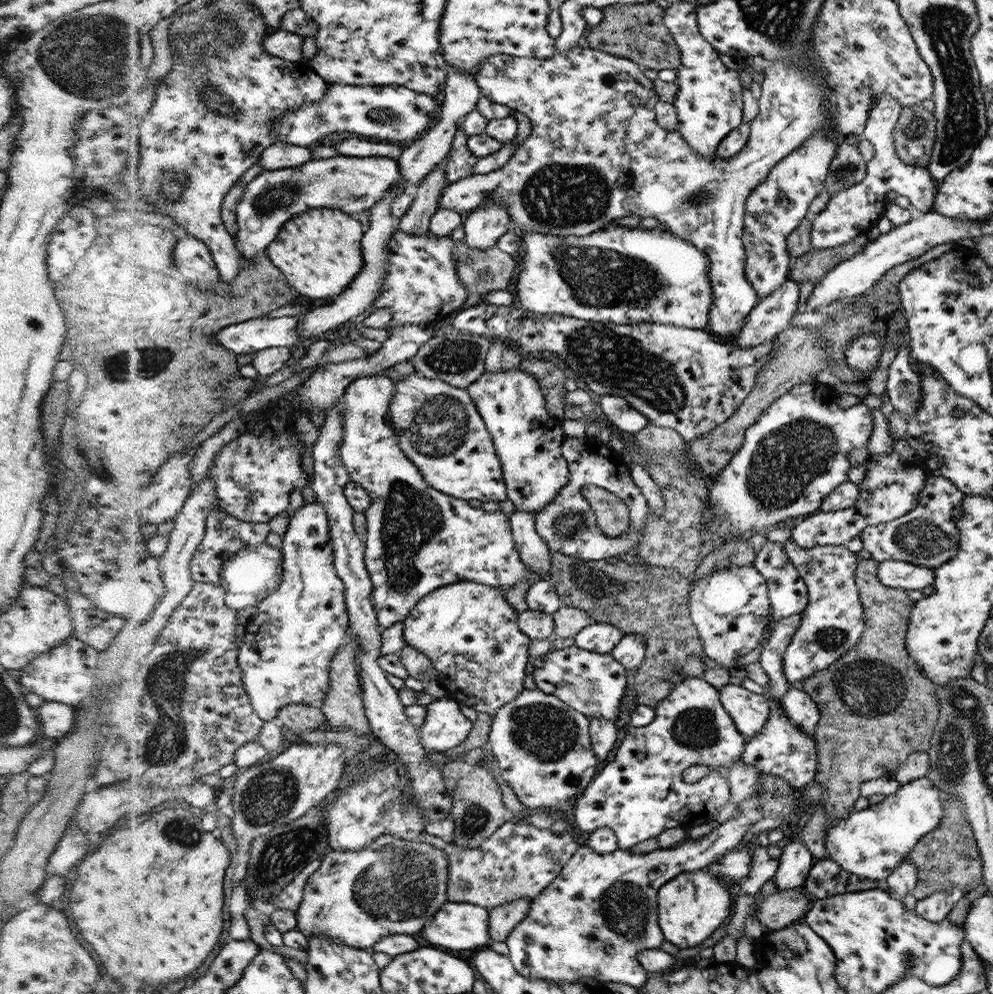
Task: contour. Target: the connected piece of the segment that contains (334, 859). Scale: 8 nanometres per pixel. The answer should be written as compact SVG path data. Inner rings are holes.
M384 834L376 839L374 844L371 844L364 850L354 852L342 852L341 850L332 850L323 859L323 865L320 870L316 872L315 876L308 881L308 887L305 892L305 899L303 900L302 907L297 913L299 920L299 929L308 936L319 934L319 936L326 936L326 939L334 940L334 943L366 949L375 947L377 943L385 936L388 935L415 935L421 938L423 927L435 919L436 914L444 904L448 903L448 883L450 882L449 862L445 852L441 848L436 848L431 844L426 844L420 840L404 840L391 834Z

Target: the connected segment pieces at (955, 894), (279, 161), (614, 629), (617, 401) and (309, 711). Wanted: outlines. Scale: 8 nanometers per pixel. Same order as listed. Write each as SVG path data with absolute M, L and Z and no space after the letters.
M950 886L946 891L936 892L918 900L915 907L916 915L932 923L940 923L948 917L948 914L954 910L956 904L966 894L968 894L966 889Z
M280 141L268 148L259 164L267 171L299 167L311 160L314 154L309 147Z
M592 622L575 636L575 645L600 654L609 654L623 639L624 632L616 625Z
M604 395L599 402L606 420L620 431L637 433L650 425L648 418L622 397Z
M308 704L288 705L278 716L278 721L296 732L316 730L326 722L326 719L322 706Z

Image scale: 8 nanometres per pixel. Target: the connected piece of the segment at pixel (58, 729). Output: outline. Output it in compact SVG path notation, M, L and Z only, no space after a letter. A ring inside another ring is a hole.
M46 700L36 708L41 733L48 738L60 738L76 723L76 706Z

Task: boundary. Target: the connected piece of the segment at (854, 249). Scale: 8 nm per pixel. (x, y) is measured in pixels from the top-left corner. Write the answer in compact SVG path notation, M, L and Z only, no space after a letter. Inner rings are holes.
M860 234L850 243L842 244L839 247L812 247L810 252L794 259L790 267L790 279L800 285L802 282L811 281L816 287L816 285L820 285L828 271L864 250L869 242L867 234Z

